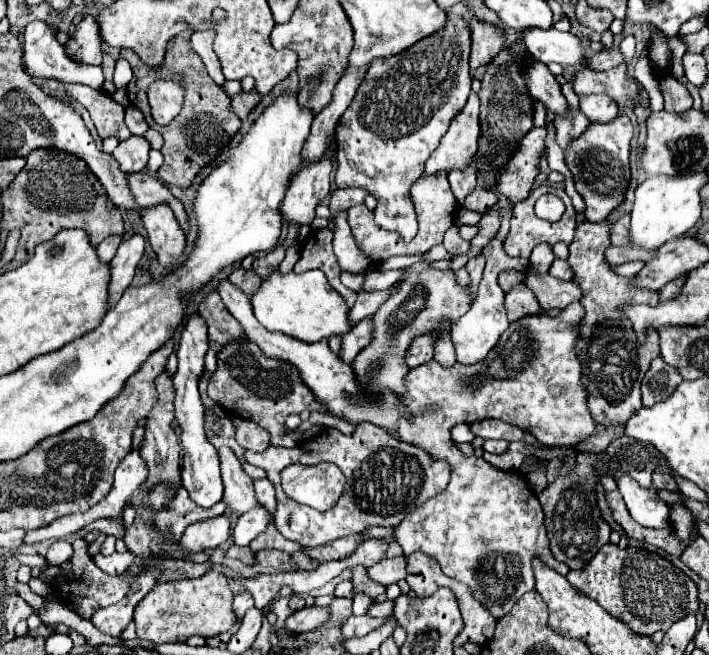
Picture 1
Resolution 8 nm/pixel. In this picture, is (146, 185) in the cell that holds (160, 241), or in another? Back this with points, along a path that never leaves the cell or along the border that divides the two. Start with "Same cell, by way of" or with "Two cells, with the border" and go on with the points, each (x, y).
Two cells, with the border (142, 209), (154, 208), (155, 206), (166, 204), (173, 211), (176, 221), (179, 223), (179, 226), (183, 229), (183, 232), (186, 235)

